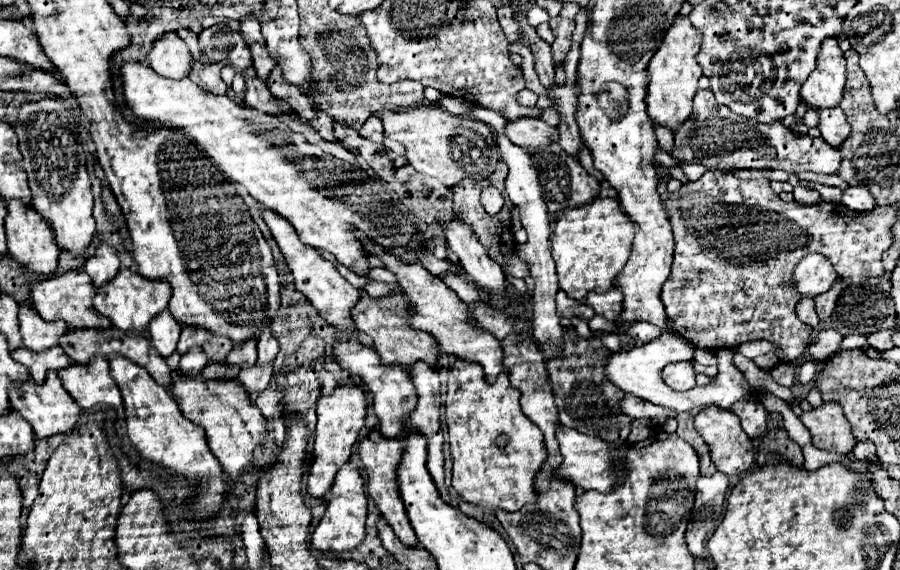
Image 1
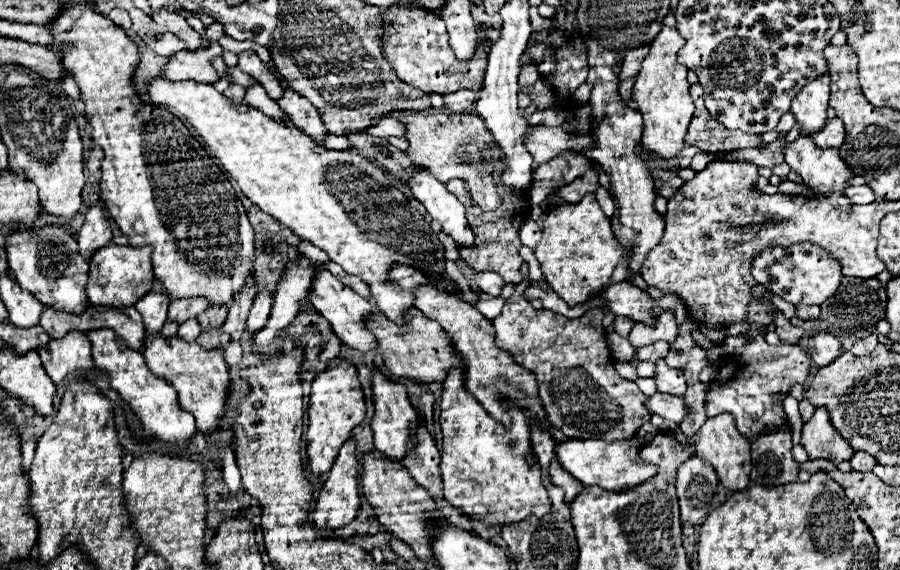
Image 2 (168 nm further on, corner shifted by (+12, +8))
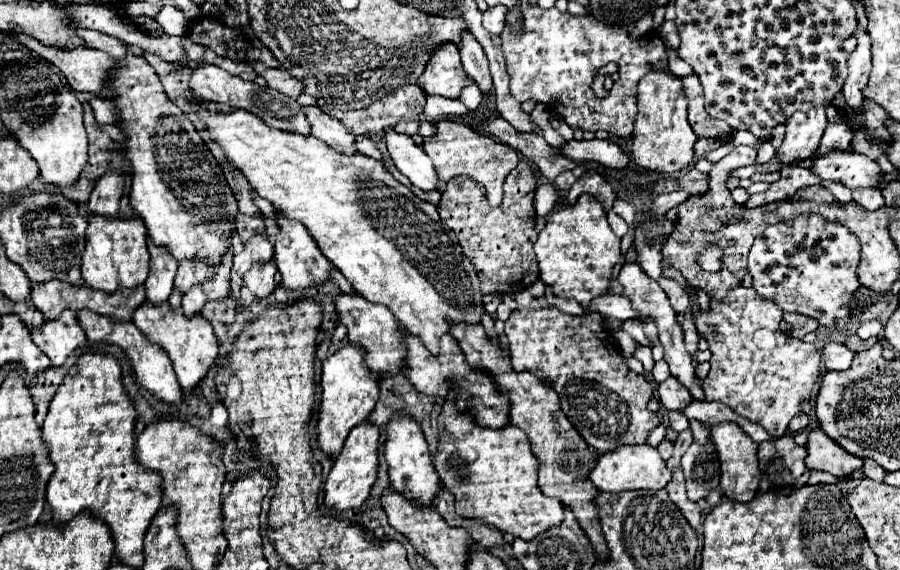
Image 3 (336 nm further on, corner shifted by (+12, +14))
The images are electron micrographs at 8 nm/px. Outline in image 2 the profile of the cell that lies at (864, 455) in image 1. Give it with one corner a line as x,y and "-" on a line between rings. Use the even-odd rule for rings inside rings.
854,452
852,460
850,460
852,468
854,470
860,470
860,472
870,472
876,464
876,460
872,456
868,456
868,452

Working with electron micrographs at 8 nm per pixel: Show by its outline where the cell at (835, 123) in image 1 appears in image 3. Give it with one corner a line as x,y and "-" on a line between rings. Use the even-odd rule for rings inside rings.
828,124
818,154
828,154
828,150
848,150
850,142
852,142
852,132
846,124

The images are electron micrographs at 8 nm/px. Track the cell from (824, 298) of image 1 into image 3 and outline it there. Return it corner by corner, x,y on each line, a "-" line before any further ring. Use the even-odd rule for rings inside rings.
786,312
784,314
784,322
788,322
792,326
786,334
790,334
794,338
804,338
808,332
814,332
818,328
814,318
808,318
808,316
802,316
802,314
790,314
790,312

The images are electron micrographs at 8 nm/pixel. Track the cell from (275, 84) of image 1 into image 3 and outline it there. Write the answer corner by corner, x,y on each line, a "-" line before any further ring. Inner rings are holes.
316,106
304,108
304,112
306,112
306,118
312,126
312,136
324,140
330,148
334,148
342,154
356,154
358,152
354,146
356,136
352,132
348,132
342,122
328,116
326,112
322,112

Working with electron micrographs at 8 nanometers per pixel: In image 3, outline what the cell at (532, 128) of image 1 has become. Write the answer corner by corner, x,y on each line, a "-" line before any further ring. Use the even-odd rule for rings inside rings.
572,140
566,142
564,148
560,148
560,152
572,160
572,156
580,156
580,160
594,160
600,162
608,168
616,168
616,170
624,170
630,168
630,156
612,140

